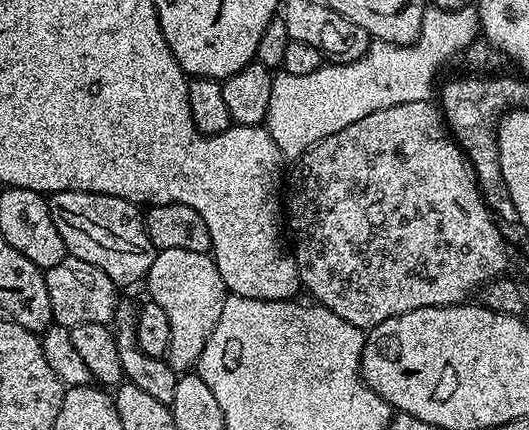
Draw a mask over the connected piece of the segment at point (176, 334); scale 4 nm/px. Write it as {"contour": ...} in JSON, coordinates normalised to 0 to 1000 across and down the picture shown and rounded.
{"contour":[[[304,581],[293,593],[272,660],[284,667],[282,695],[295,700],[302,721],[318,730],[321,793],[310,830],[314,844],[338,870],[357,867],[372,849],[378,823],[386,823],[386,805],[393,805],[401,767],[408,767],[408,749],[416,749],[416,721],[423,721],[431,686],[403,593],[371,581]]]}

